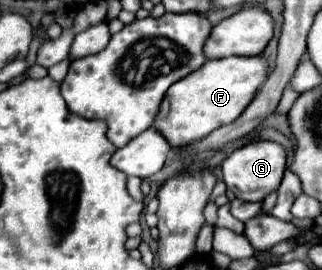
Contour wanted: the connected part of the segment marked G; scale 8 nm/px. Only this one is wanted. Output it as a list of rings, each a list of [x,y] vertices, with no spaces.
[[[254,141],[248,143],[240,149],[236,149],[224,163],[222,163],[222,173],[224,173],[224,183],[228,189],[244,201],[264,201],[264,197],[272,191],[278,189],[282,175],[286,169],[286,149],[280,143],[274,141]]]

